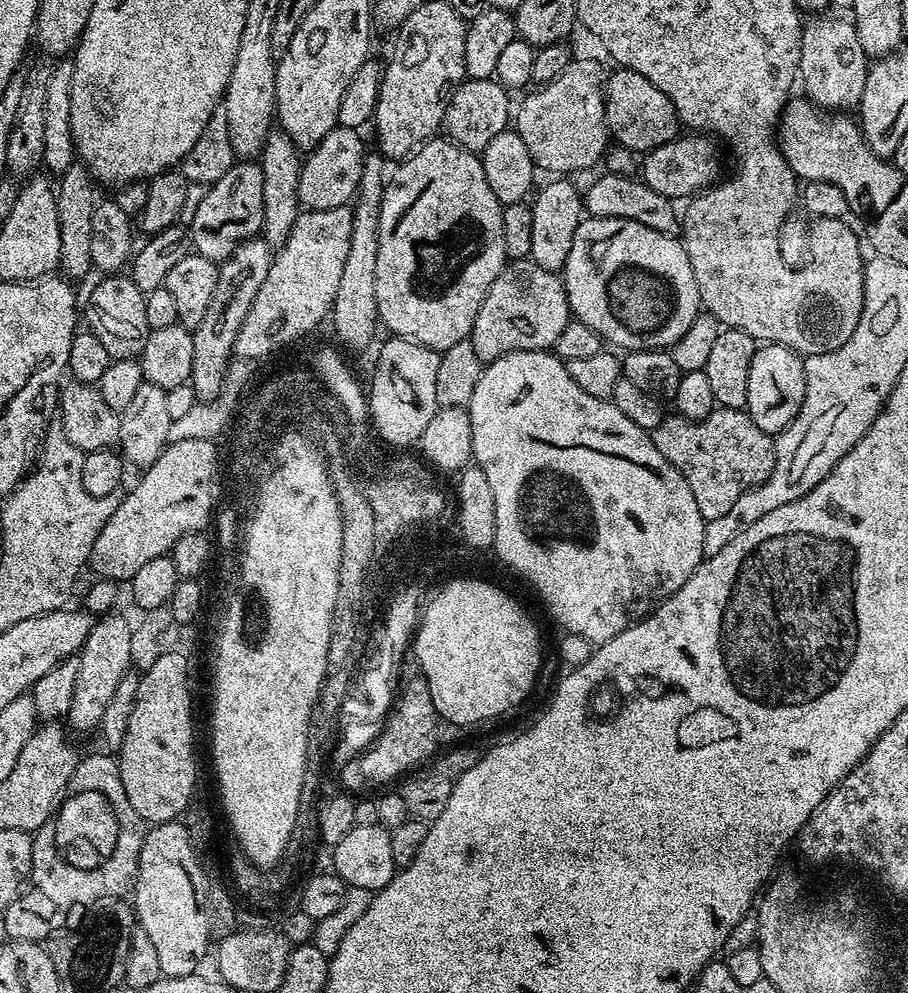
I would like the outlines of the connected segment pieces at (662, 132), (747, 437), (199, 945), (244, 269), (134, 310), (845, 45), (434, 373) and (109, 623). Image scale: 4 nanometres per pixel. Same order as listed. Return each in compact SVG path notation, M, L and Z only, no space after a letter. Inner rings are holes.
M617 67L615 71L613 76L611 73L607 77L604 90L604 109L611 139L637 154L647 154L651 148L676 139L682 125L670 98L666 98L654 82L646 82L646 78L634 70Z
M717 407L704 420L695 422L687 421L679 414L668 414L650 435L658 454L662 454L662 458L666 458L666 462L670 462L670 466L674 466L682 478L686 478L686 486L690 486L690 494L694 494L694 502L698 502L698 514L702 514L705 522L726 514L726 510L730 510L730 506L734 506L734 502L738 502L746 490L766 482L774 470L775 439L769 433L758 430L747 411L738 408Z
M183 823L153 824L144 832L134 881L134 911L138 927L146 930L154 950L158 950L163 975L181 976L197 971L200 959L208 952L207 910L201 893L196 893L196 887L199 889L204 883L204 869Z
M253 238L239 244L234 254L230 254L230 258L219 265L220 273L218 286L214 286L214 298L210 298L210 306L206 306L202 322L198 322L192 332L194 366L190 383L196 391L197 401L215 401L224 391L224 381L228 379L228 366L234 356L238 330L242 330L242 322L246 322L246 314L250 314L250 306L254 306L259 288L262 282L266 282L273 255L273 249L268 247L264 239Z
M108 274L92 288L88 296L88 305L83 305L82 320L86 323L87 331L102 342L106 354L110 354L113 360L130 360L139 357L144 343L149 334L146 322L146 293L134 286L131 278L124 274Z
M820 14L804 24L804 33L800 43L799 83L804 84L803 95L821 110L852 110L862 98L862 86L866 86L866 74L870 67L870 57L866 51L861 33L856 31L855 23L848 18L837 18L832 14Z
M392 336L376 356L376 369L372 372L372 385L366 395L375 435L396 448L415 445L422 430L434 418L438 407L434 394L434 378L438 378L440 353L403 336Z
M101 615L93 623L86 642L80 647L78 682L74 682L74 702L70 702L70 710L66 717L67 727L73 733L75 733L74 731L95 733L99 729L102 713L105 712L111 696L114 695L114 689L132 668L130 658L132 624L126 617L116 615Z

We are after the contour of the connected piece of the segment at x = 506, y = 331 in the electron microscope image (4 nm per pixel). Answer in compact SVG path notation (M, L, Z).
M530 258L513 260L505 263L498 278L494 278L494 282L474 318L470 337L474 346L474 354L478 354L481 365L487 366L511 352L542 352L555 349L558 334L562 334L562 330L566 330L569 319L568 295L564 289L563 279L555 272L542 270L542 266L538 266Z

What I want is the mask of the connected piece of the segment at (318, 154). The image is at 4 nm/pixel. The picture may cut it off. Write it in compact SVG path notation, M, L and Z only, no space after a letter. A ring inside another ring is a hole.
M335 127L318 142L318 146L311 149L303 157L300 165L300 181L298 182L298 194L300 203L308 210L330 210L343 204L348 204L355 197L356 187L360 184L362 170L364 169L364 158L366 149L364 149L364 140L360 137L361 133L354 128Z

